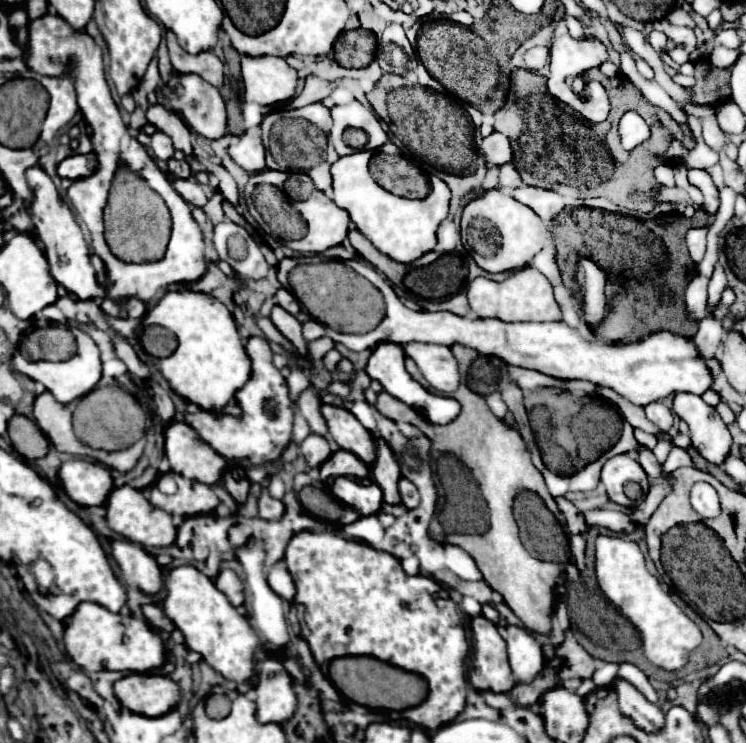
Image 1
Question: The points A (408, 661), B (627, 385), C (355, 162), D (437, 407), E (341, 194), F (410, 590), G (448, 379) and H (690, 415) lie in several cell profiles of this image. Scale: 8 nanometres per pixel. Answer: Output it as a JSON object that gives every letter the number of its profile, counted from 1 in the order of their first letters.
{"A":1,"B":2,"C":3,"D":4,"E":3,"F":1,"G":5,"H":6}

